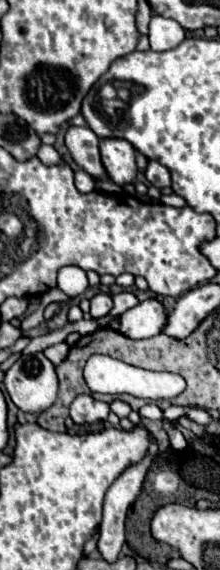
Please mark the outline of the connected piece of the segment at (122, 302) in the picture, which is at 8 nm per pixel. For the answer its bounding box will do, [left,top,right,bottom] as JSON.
[99,290,139,324]

